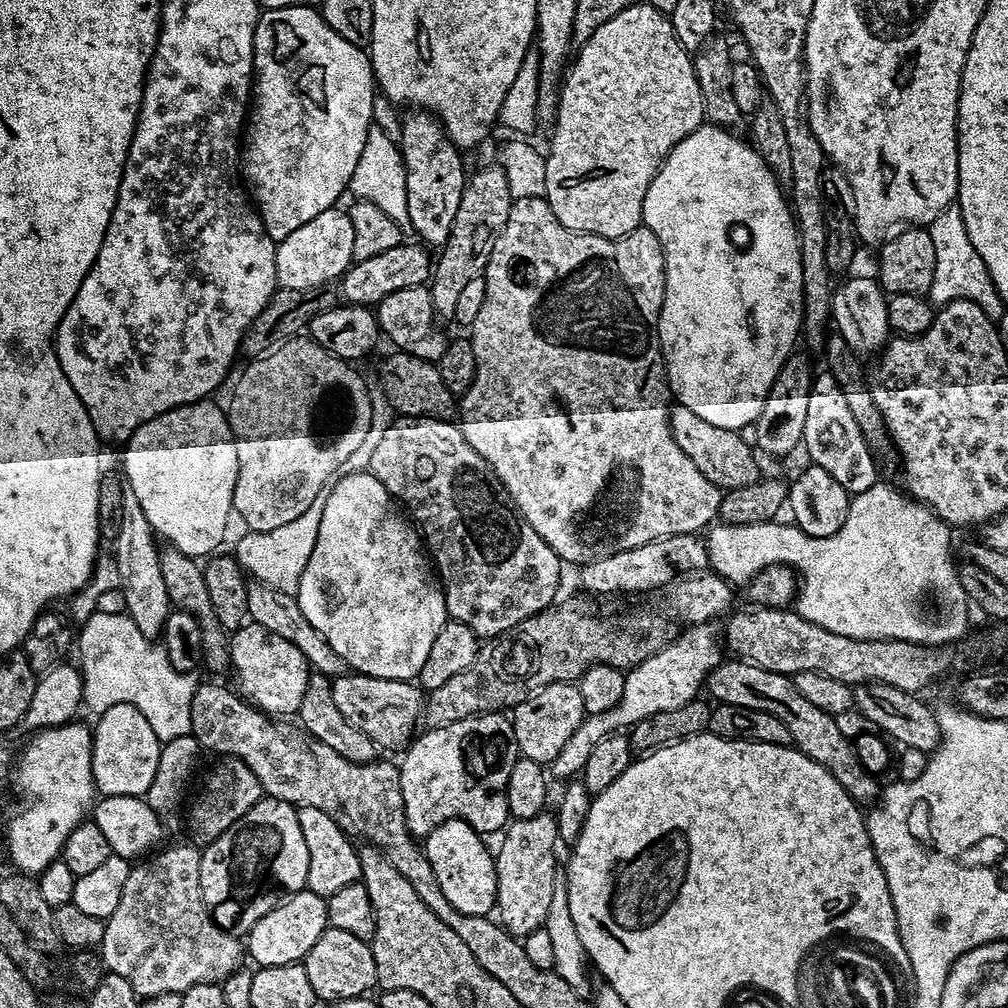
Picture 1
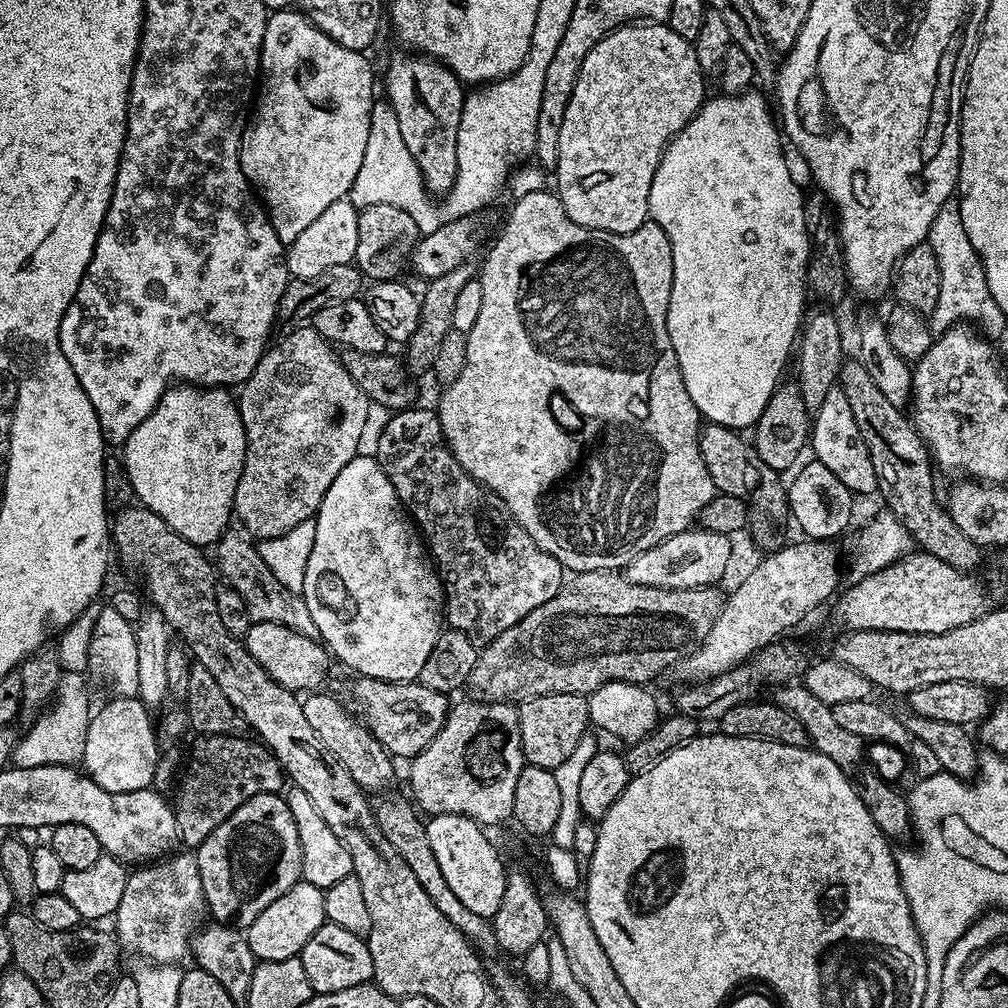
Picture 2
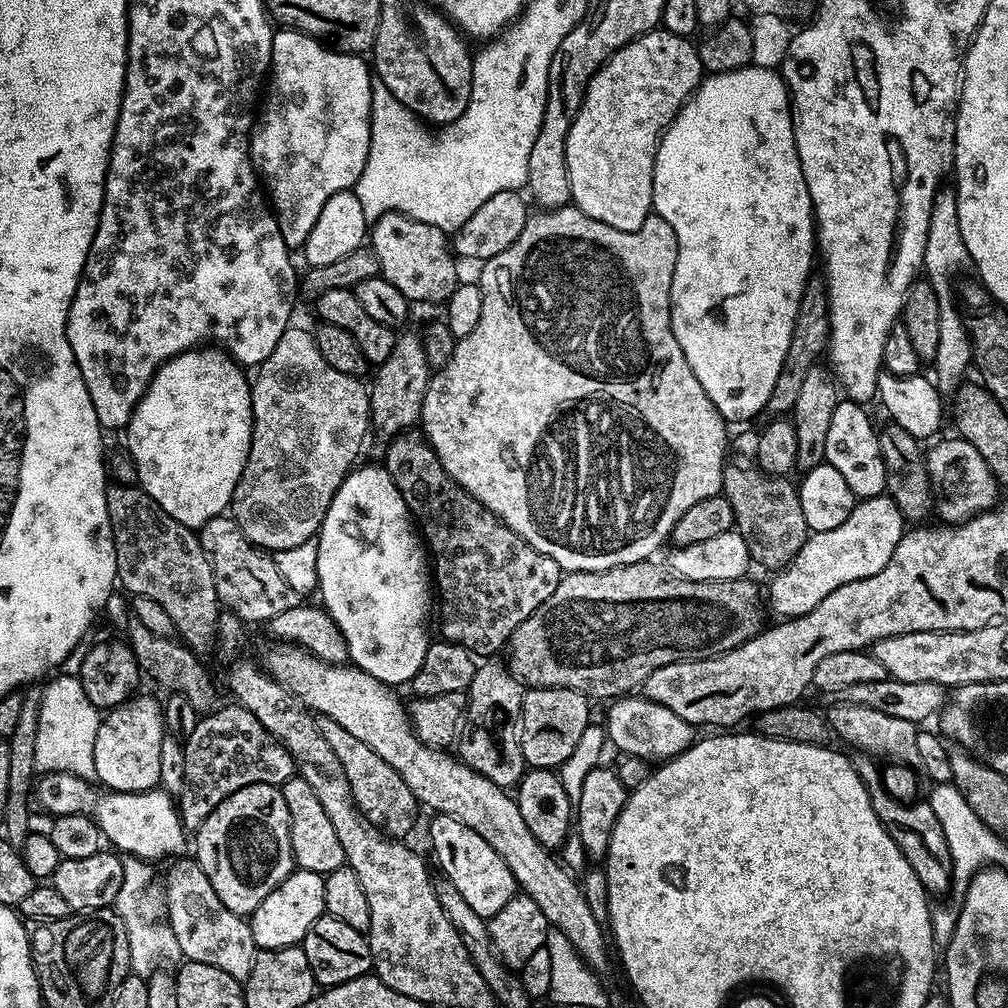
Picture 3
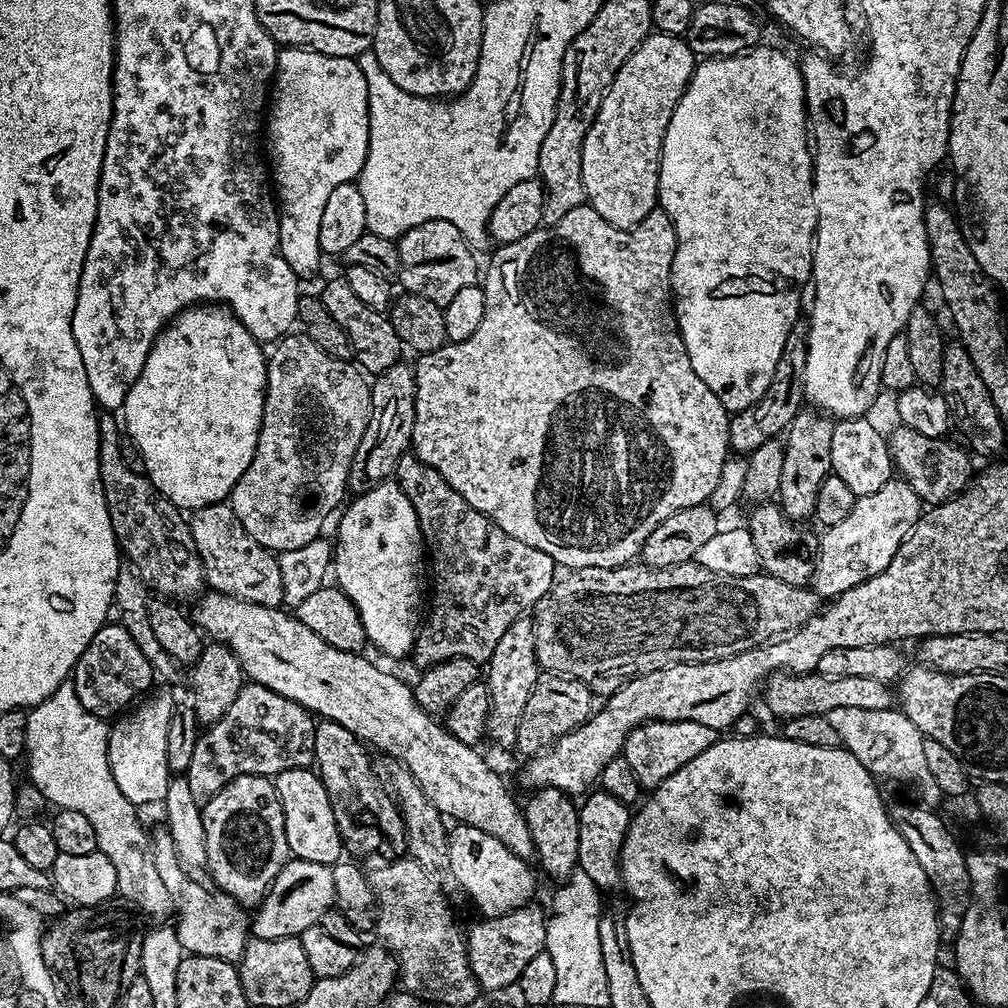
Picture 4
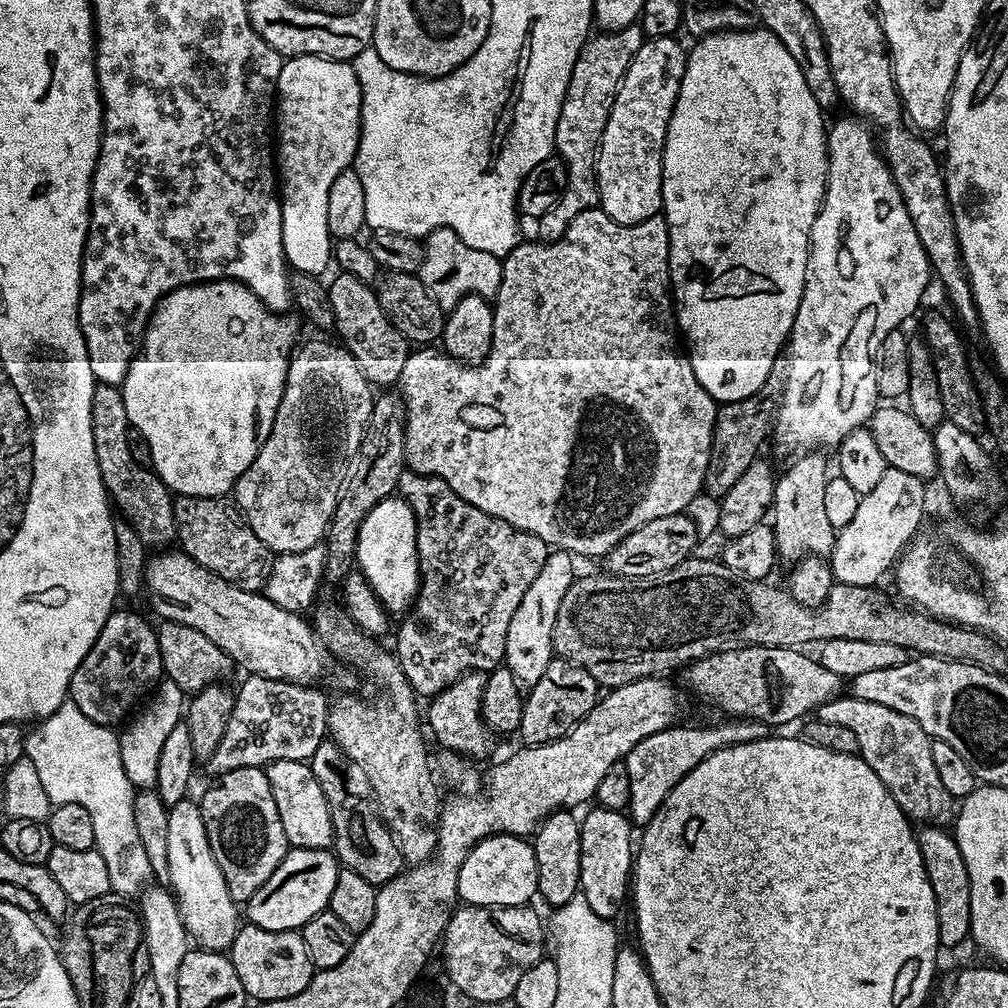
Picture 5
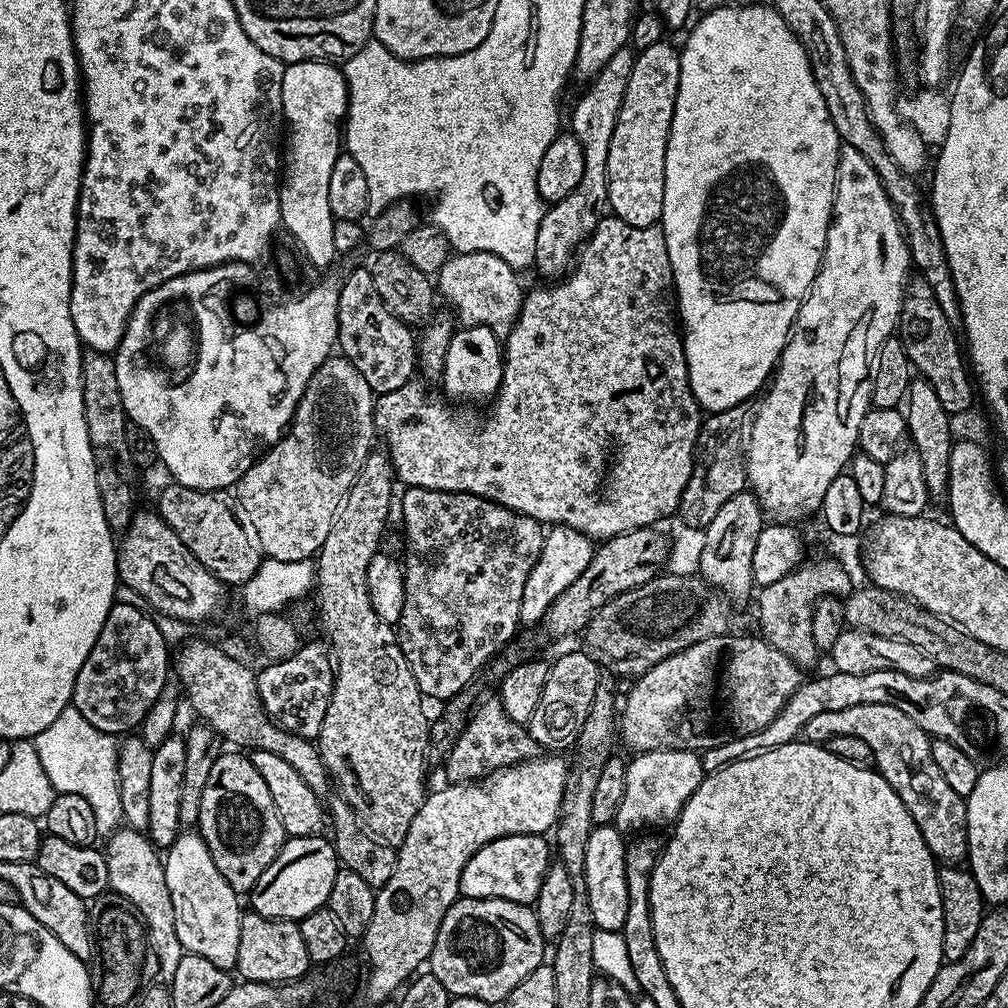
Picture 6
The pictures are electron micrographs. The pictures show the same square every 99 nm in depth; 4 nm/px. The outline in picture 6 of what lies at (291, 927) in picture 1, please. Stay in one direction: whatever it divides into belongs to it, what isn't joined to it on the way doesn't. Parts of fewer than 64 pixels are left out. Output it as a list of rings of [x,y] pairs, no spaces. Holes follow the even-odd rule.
[[[324,834],[315,836],[294,836],[285,839],[284,844],[278,850],[274,862],[262,870],[262,878],[253,886],[250,893],[251,909],[268,918],[275,920],[294,920],[300,921],[306,918],[314,910],[325,907],[330,894],[330,886],[334,886],[334,878],[338,871],[338,855],[333,841],[324,837]]]

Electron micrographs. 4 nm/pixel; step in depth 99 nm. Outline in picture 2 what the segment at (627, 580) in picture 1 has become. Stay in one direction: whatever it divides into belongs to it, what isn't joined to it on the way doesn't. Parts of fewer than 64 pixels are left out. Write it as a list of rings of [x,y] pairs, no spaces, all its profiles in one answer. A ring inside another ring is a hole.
[[[693,526],[674,534],[650,550],[642,550],[634,562],[622,569],[622,574],[632,584],[655,588],[706,588],[719,585],[728,572],[732,560],[733,537],[714,534],[709,528]]]

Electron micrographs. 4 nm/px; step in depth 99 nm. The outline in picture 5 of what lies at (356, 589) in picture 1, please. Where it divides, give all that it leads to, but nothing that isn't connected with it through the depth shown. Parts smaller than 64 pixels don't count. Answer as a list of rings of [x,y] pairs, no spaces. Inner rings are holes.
[[[393,494],[378,502],[378,506],[374,506],[360,523],[354,564],[389,613],[404,614],[412,607],[416,593],[420,591],[416,519],[410,506],[399,495]]]

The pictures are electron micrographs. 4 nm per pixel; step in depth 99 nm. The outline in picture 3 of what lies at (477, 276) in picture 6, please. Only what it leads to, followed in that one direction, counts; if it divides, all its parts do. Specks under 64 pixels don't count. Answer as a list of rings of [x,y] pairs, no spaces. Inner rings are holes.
[[[387,212],[379,216],[371,225],[370,250],[378,258],[380,275],[386,278],[386,282],[390,282],[390,286],[398,286],[398,290],[402,290],[402,294],[410,302],[421,300],[424,304],[443,305],[451,298],[458,283],[456,277],[458,260],[450,247],[449,237],[438,226],[412,220],[409,216],[403,216],[401,212]]]

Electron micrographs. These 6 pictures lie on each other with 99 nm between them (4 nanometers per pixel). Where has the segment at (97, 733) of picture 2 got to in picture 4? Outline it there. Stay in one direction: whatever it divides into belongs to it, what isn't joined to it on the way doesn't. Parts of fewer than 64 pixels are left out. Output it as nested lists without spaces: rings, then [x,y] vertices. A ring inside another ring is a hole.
[[[158,688],[145,695],[131,710],[125,711],[115,721],[117,724],[113,723],[108,730],[110,774],[114,774],[118,790],[122,790],[128,801],[137,806],[159,805],[163,802],[170,781],[166,762],[166,737],[170,731],[170,718],[178,706],[178,700],[172,697],[170,689]]]

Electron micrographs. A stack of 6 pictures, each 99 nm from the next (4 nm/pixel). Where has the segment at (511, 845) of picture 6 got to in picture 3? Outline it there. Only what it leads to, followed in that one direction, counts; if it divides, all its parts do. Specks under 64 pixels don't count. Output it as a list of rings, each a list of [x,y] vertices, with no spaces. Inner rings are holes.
[[[436,818],[432,824],[432,852],[440,859],[443,875],[466,898],[466,902],[474,910],[474,914],[491,918],[517,895],[516,879],[510,874],[510,866],[504,865],[502,858],[474,830],[465,828],[462,822],[447,818]]]

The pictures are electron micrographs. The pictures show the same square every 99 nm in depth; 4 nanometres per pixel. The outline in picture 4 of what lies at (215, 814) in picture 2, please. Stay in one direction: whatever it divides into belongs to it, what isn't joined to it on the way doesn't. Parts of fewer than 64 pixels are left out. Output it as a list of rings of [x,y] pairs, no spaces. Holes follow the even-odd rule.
[[[247,681],[238,696],[234,698],[233,705],[226,714],[205,729],[194,746],[193,757],[190,758],[190,766],[184,773],[188,780],[191,795],[198,806],[203,808],[210,798],[224,788],[236,777],[242,776],[266,776],[274,778],[282,770],[307,768],[315,763],[313,754],[314,734],[316,733],[315,717],[300,704],[278,695],[261,684]]]

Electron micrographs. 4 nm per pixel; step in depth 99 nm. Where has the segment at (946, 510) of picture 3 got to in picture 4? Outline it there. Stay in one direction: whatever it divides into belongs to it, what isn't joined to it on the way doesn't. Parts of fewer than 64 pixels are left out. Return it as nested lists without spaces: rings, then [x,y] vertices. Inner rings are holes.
[[[896,426],[887,441],[895,471],[912,487],[914,494],[918,494],[918,498],[925,505],[931,506],[952,500],[959,492],[964,491],[973,479],[973,457],[959,443],[951,444],[951,439],[926,438],[926,434],[918,430]]]

